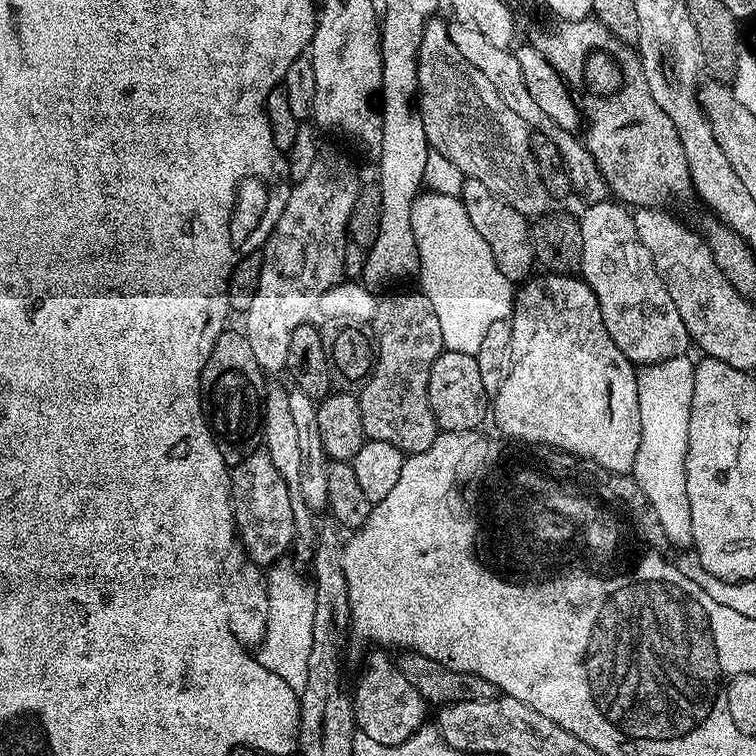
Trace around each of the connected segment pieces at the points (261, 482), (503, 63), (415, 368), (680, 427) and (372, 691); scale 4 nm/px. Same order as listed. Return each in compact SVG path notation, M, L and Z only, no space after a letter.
M258 450L253 456L247 456L242 463L231 469L232 477L232 513L236 519L236 535L239 547L244 549L255 564L271 566L281 559L284 551L294 544L296 527L294 526L293 489L278 474L274 462L270 462L267 452Z
M457 22L449 23L448 33L454 46L458 46L458 52L462 54L462 58L466 58L466 62L472 67L472 70L482 70L482 74L486 74L488 81L494 85L494 90L498 90L498 98L502 98L502 102L506 102L506 106L510 106L510 110L514 110L514 114L518 114L518 118L522 118L522 122L526 122L529 129L535 130L540 136L548 136L554 142L554 146L558 146L560 156L564 160L564 169L572 179L573 189L577 193L580 191L582 195L589 196L587 199L592 202L605 199L604 177L600 175L600 168L588 152L583 139L579 135L559 128L546 116L542 106L538 106L538 102L534 102L534 97L526 88L526 78L522 78L522 66L518 66L515 51L494 46L485 35L480 34L476 28L472 28L470 25Z
M396 290L385 298L377 299L377 310L374 312L373 320L370 323L370 331L372 339L376 342L376 363L372 365L372 374L364 381L358 392L360 409L362 410L362 430L365 437L369 440L377 440L378 442L390 442L390 446L398 446L398 450L402 450L405 454L414 452L425 452L430 450L430 446L436 441L438 429L436 419L430 410L430 394L428 393L428 383L430 382L430 366L434 366L434 362L440 357L441 352L445 351L444 339L442 338L442 325L438 322L438 314L434 314L434 306L430 306L430 298L426 298L423 291L408 292L412 290Z
M669 362L645 364L637 371L638 414L642 419L642 438L631 475L654 507L671 547L689 549L693 542L690 522L690 494L686 494L686 450L689 444L689 407L692 404L691 371L678 370Z
M383 651L376 653L368 660L368 669L360 676L354 693L354 707L356 728L365 732L374 742L382 742L386 746L398 746L413 736L419 728L424 727L426 717L424 708L426 701L406 682L404 675L400 673L399 667L392 664L383 656Z

